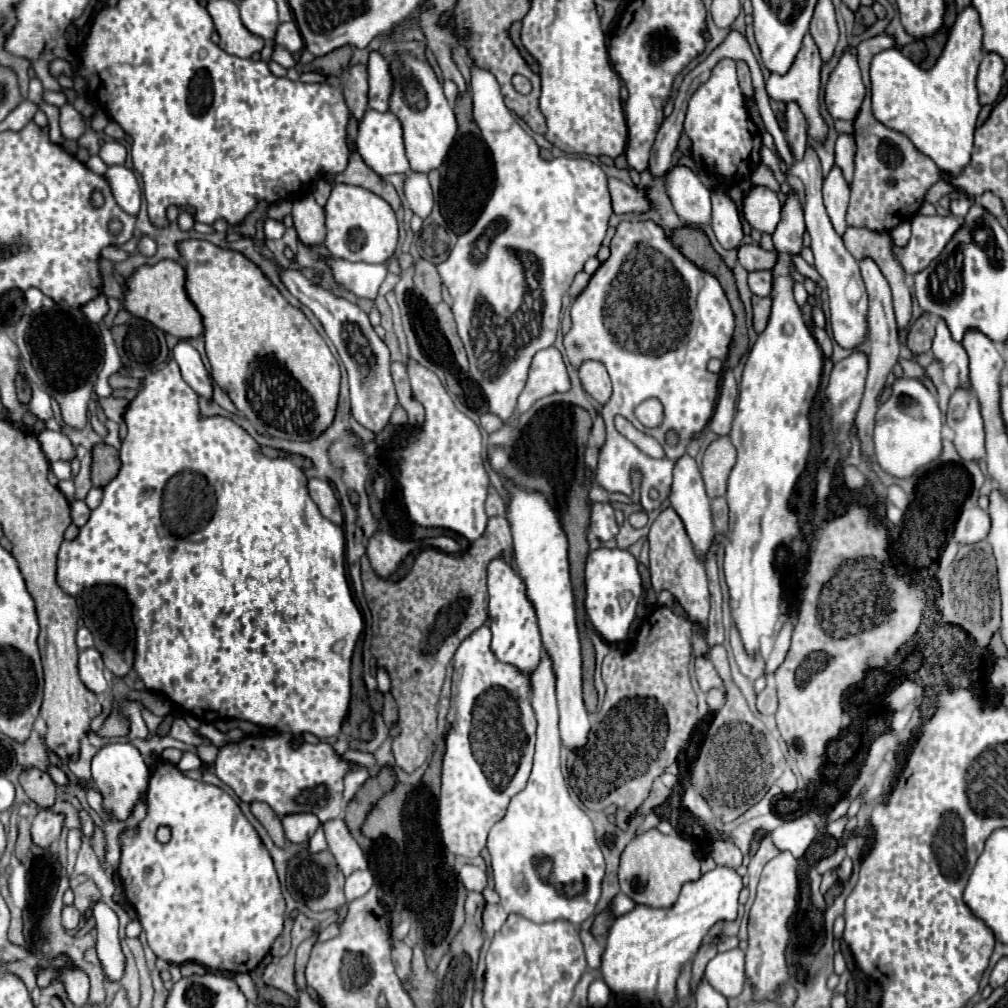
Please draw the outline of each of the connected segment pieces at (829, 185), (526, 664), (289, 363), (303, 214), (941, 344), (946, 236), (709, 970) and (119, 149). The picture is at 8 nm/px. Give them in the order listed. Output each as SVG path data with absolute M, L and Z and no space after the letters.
M834 166L830 174L824 178L824 206L832 220L836 232L846 230L846 208L850 200L850 184L846 182L842 170Z
M496 558L488 566L488 592L490 592L490 630L492 630L492 652L500 662L512 664L518 672L532 678L532 672L538 668L542 654L542 640L536 622L534 608L526 598L526 588L518 572L506 564L502 558Z
M196 238L182 240L176 248L186 260L186 294L202 316L204 344L212 366L212 378L258 430L298 442L318 438L334 420L340 386L340 368L324 338L304 316L304 312L294 308L264 276L264 272L242 252L226 250L208 240Z
M304 194L298 200L294 200L292 218L294 218L294 228L306 246L316 246L324 242L326 236L324 208L316 204L312 194Z
M938 318L938 322L936 322L936 336L934 336L934 344L932 344L932 354L942 366L956 364L960 368L960 386L970 388L968 386L968 356L966 356L966 350L950 336L950 330L948 330L948 326L942 318Z
M922 216L912 218L912 238L906 246L892 246L894 258L902 264L906 276L922 272L948 244L960 222L952 216Z
M740 948L718 952L704 972L704 980L726 998L736 998L746 982L744 952Z
M112 140L112 142L106 142L102 148L100 148L100 158L108 164L108 166L114 166L114 164L124 164L126 162L126 148Z

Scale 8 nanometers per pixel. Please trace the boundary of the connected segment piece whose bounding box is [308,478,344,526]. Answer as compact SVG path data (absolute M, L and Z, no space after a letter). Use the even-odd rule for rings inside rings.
M310 478L308 480L308 490L310 490L310 496L316 502L318 510L322 512L322 516L328 518L330 522L342 526L344 518L342 518L342 510L340 510L340 504L338 504L338 498L336 498L332 486L324 480Z

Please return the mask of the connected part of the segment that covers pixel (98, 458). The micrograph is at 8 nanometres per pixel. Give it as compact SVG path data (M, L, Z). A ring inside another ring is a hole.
M98 444L92 448L92 484L106 486L110 478L118 472L118 450L108 444Z

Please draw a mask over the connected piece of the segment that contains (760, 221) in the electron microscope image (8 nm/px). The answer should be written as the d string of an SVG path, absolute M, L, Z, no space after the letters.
M752 186L744 192L742 214L752 228L772 234L780 218L778 194L766 186Z

